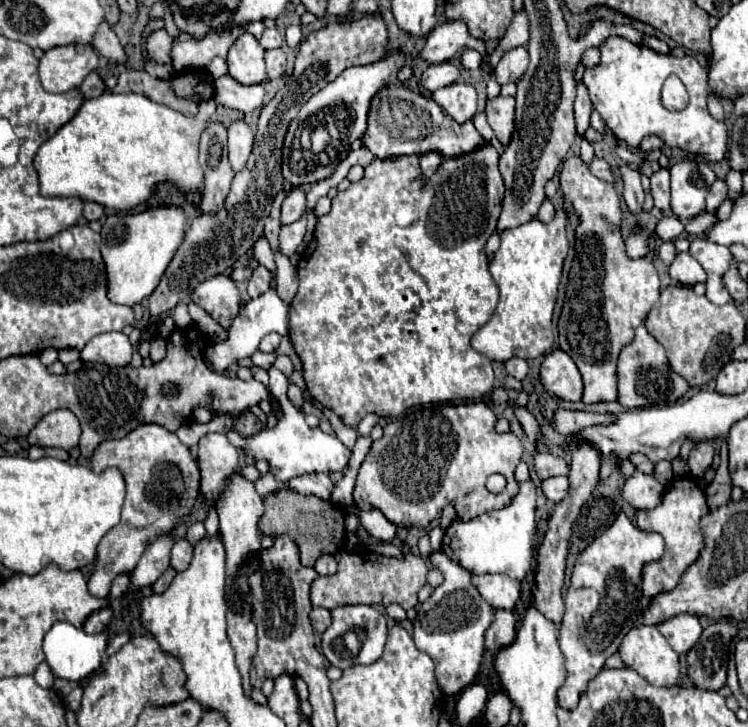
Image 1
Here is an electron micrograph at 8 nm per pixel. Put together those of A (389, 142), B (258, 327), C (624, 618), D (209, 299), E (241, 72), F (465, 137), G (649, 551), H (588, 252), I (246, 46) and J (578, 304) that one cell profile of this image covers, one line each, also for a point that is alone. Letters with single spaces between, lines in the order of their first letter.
A F
B
C G
D
E I
H J

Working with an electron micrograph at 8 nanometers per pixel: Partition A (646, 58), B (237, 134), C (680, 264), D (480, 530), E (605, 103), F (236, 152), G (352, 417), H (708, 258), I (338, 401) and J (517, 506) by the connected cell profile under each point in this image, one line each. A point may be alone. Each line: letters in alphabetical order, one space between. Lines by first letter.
A E
B F
C
D J
G I
H

